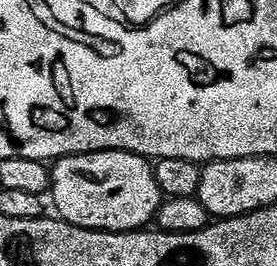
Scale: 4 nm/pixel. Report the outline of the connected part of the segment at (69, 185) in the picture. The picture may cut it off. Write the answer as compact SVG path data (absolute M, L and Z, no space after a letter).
M95 151L92 155L68 155L65 159L57 159L50 167L50 203L56 206L55 214L63 222L74 225L78 229L90 229L91 231L138 231L149 226L148 223L157 218L160 214L162 196L158 189L158 181L152 172L153 164L143 159L141 155L135 155L129 151Z

